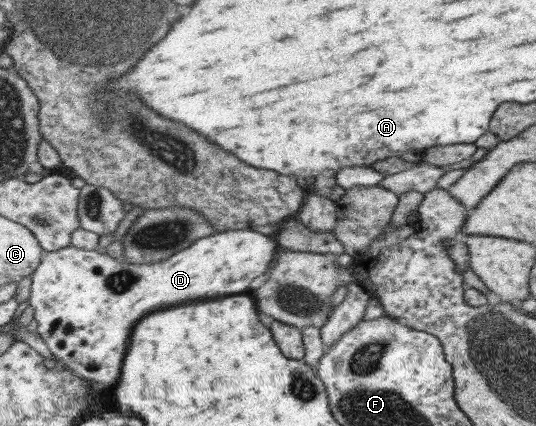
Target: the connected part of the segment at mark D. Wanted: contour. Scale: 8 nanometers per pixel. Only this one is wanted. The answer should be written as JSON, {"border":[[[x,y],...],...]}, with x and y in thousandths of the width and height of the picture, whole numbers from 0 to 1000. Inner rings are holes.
{"border":[[[438,538],[369,561],[356,580],[312,610],[272,620],[237,615],[229,603],[205,603],[144,577],[84,592],[73,627],[58,646],[54,714],[71,758],[69,782],[93,829],[118,845],[132,869],[183,908],[211,915],[226,890],[248,772],[267,744],[368,702],[453,690],[468,674],[472,655],[506,636],[524,580],[513,552],[493,552],[470,538]]]}

